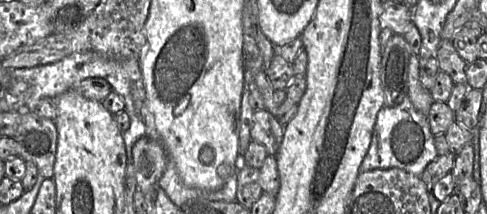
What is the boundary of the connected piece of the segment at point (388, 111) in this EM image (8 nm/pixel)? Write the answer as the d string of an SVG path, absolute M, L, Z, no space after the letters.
M407 96L400 104L382 107L377 113L372 140L361 166L361 172L400 168L421 176L426 166L438 156L427 118L418 112Z

